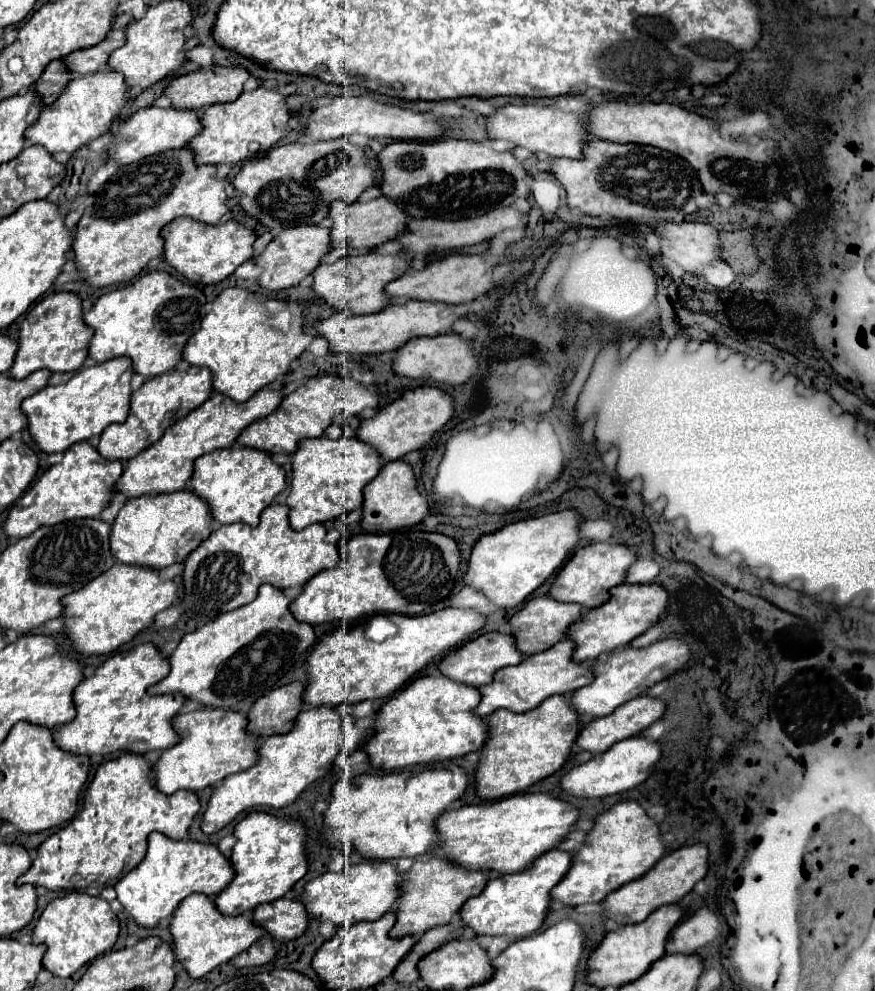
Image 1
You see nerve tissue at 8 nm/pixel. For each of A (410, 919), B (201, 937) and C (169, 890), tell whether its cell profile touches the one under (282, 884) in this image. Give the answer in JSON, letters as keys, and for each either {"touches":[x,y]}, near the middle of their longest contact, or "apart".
{"A":"apart","B":{"touches":[226,915]},"C":{"touches":[231,878]}}

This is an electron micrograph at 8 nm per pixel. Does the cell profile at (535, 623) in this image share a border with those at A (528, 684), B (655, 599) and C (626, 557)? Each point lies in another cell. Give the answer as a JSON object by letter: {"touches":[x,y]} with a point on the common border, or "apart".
{"A":{"touches":[546,649]},"B":{"touches":[572,622]},"C":{"touches":[566,602]}}

